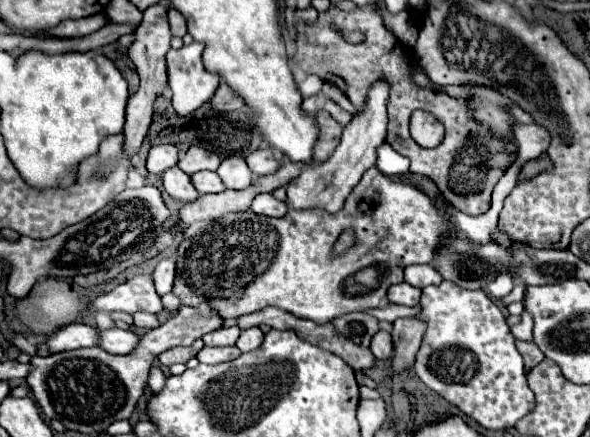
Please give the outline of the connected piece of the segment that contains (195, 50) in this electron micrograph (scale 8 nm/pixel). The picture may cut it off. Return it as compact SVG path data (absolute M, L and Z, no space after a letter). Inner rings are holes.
M192 43L178 51L170 49L166 55L168 85L172 89L172 105L178 115L188 115L202 103L210 101L220 77L208 73L202 65L202 43Z

